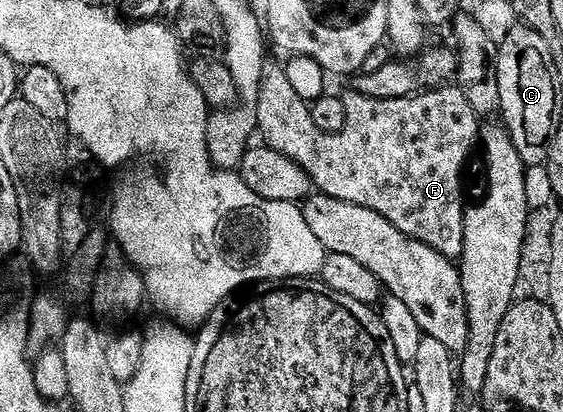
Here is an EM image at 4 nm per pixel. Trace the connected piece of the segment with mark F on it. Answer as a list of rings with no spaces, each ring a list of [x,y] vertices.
[[[267,62],[265,69],[262,71],[262,80],[260,81],[260,93],[258,94],[258,130],[257,134],[262,135],[261,142],[265,146],[271,147],[276,153],[282,153],[284,157],[288,157],[292,161],[296,161],[296,165],[300,165],[308,173],[311,184],[321,194],[339,199],[340,201],[348,201],[352,205],[360,205],[364,209],[372,209],[372,213],[380,213],[380,217],[384,217],[396,229],[400,229],[400,233],[404,233],[408,237],[412,237],[416,241],[420,241],[424,245],[428,245],[432,249],[436,249],[436,253],[440,253],[444,257],[455,261],[462,258],[462,246],[464,245],[464,221],[466,220],[466,207],[462,203],[462,170],[466,167],[466,158],[470,155],[470,150],[476,147],[480,139],[480,118],[476,114],[468,100],[464,97],[464,93],[456,85],[443,85],[432,91],[423,91],[417,95],[412,95],[408,99],[389,99],[382,101],[380,98],[364,97],[360,93],[356,93],[352,89],[347,90],[347,94],[343,94],[341,98],[345,107],[345,123],[344,129],[337,135],[326,135],[316,125],[312,114],[312,107],[307,100],[300,97],[300,93],[296,93],[296,89],[292,89],[291,83],[288,82],[288,73],[285,66],[281,62]]]

